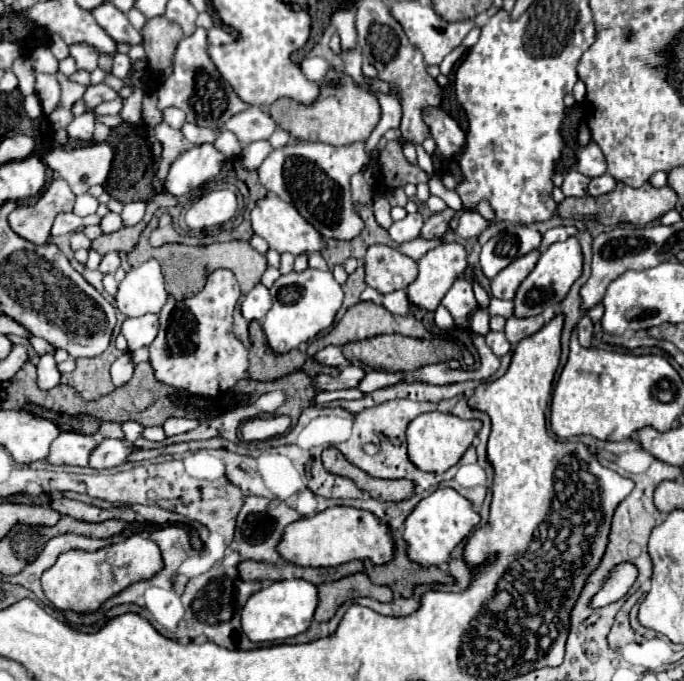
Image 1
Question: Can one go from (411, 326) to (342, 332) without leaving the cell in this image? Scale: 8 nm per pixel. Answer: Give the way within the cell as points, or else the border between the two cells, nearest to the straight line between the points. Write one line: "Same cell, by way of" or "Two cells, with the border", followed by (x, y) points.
Same cell, by way of (353, 328)

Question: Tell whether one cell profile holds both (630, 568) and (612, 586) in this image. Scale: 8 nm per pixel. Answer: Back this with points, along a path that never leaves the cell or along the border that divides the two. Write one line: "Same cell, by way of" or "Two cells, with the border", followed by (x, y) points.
Same cell, by way of (622, 580)

